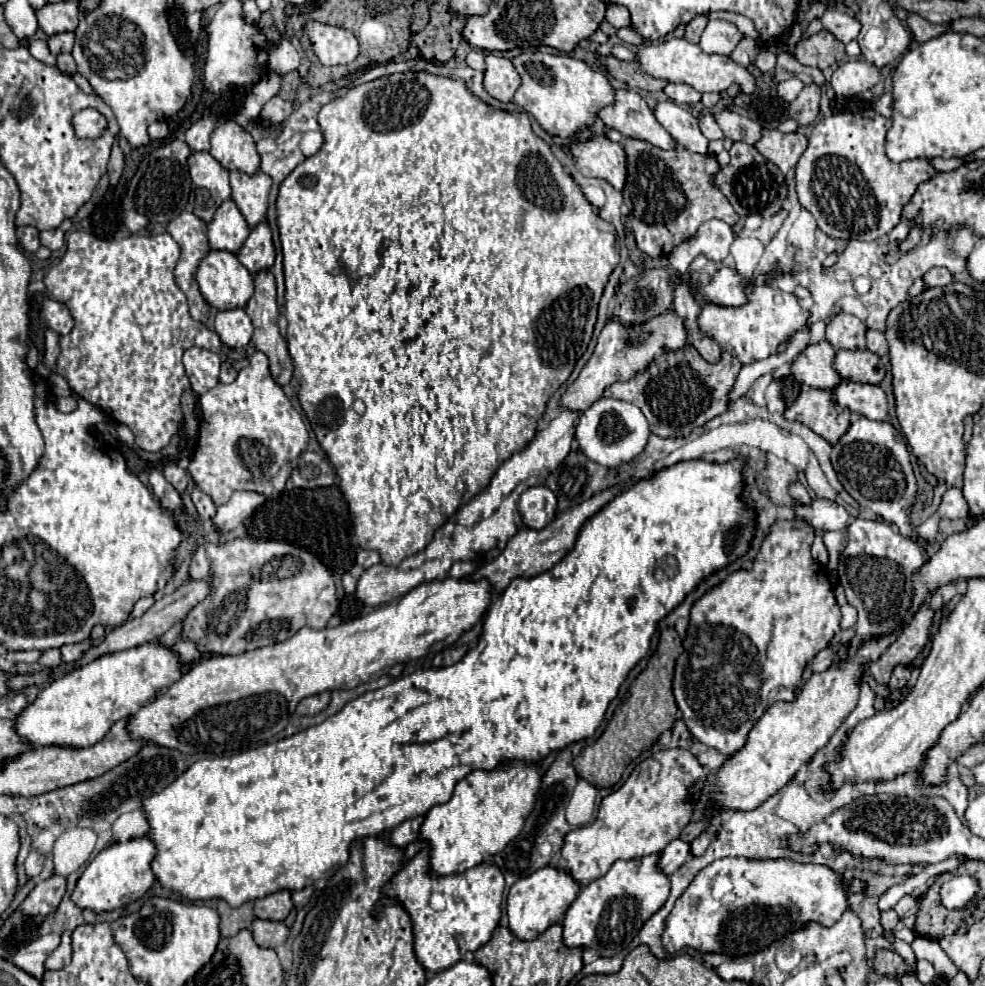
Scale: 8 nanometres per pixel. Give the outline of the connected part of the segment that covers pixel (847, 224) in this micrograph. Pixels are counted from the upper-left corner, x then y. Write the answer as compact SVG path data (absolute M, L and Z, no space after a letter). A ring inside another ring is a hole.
M850 111L837 112L829 118L823 118L815 124L809 146L799 158L795 176L799 174L799 202L807 208L817 220L819 230L833 238L851 238L851 240L877 240L883 234L889 234L901 220L905 204L917 192L917 186L925 180L931 180L937 170L927 159L916 158L901 163L891 162L885 156L885 136L891 120L879 114L854 114Z

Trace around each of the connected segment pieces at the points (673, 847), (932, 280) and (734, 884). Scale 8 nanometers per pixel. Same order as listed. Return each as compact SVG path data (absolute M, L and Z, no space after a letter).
M677 838L677 840L671 840L671 842L667 844L667 848L661 852L657 866L661 868L661 872L665 872L665 874L669 876L669 874L673 874L689 856L691 856L691 854L689 854L689 844Z
M931 268L925 276L923 276L925 288L935 288L935 286L947 286L953 282L953 276L947 268Z
M721 858L705 866L677 900L673 912L667 918L663 932L663 946L667 952L677 954L683 948L695 948L701 952L719 952L727 956L745 956L763 950L771 942L803 928L807 922L819 922L833 926L845 908L847 892L839 888L837 876L825 866L799 864L793 860L747 860L747 858Z

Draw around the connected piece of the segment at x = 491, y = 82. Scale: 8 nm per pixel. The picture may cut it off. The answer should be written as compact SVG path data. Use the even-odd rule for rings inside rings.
M487 54L487 70L483 84L493 98L501 102L511 102L517 88L521 86L521 76L517 76L517 70L513 68L511 60Z

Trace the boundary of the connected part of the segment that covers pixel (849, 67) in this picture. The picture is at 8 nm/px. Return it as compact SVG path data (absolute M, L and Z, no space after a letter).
M851 60L841 64L833 72L833 78L829 84L833 86L835 94L853 96L873 88L879 82L881 82L881 70L877 66L869 64L867 60Z

